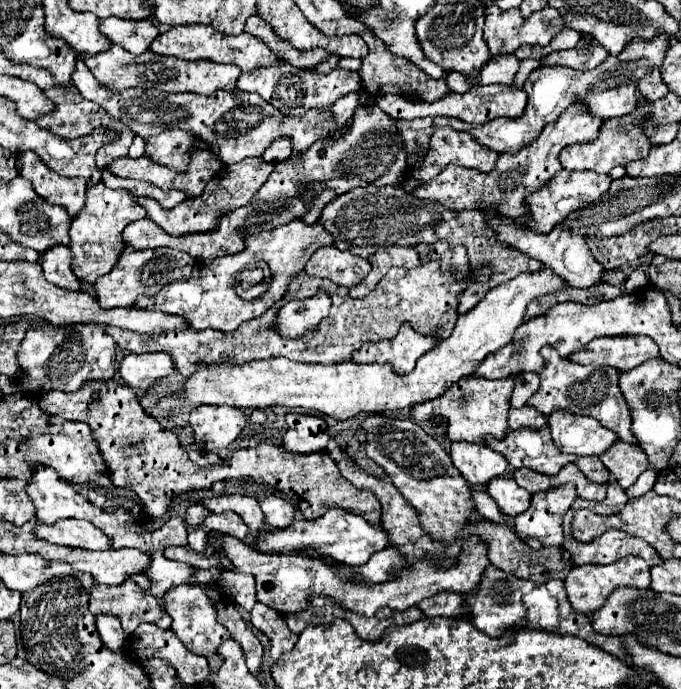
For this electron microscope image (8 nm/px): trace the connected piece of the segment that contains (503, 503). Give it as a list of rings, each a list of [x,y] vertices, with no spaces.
[[[496,477],[488,483],[488,495],[498,503],[506,517],[516,517],[524,513],[530,505],[532,495],[516,485],[512,477]]]

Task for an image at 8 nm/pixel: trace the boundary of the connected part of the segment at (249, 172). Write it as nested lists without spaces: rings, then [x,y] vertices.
[[[244,159],[236,165],[226,165],[226,169],[222,169],[220,173],[216,173],[216,177],[212,177],[212,181],[206,185],[204,193],[198,199],[188,199],[170,211],[162,209],[154,199],[148,197],[138,197],[136,201],[148,211],[148,217],[172,237],[182,237],[184,233],[208,233],[208,229],[216,229],[216,221],[220,221],[220,217],[234,211],[236,207],[246,205],[270,177],[272,169],[274,165],[266,163],[264,159]]]

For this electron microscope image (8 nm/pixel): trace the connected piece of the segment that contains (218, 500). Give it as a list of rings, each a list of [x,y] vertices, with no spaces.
[[[220,495],[220,497],[212,497],[212,499],[204,499],[202,505],[206,509],[210,509],[212,513],[222,513],[222,511],[238,513],[242,517],[242,521],[250,527],[252,533],[258,533],[258,531],[266,529],[264,513],[260,509],[258,501],[252,499],[252,497],[246,497],[246,495]]]

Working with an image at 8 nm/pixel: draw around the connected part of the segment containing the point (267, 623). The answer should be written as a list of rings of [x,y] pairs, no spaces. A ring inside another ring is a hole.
[[[256,603],[250,615],[252,615],[250,623],[270,639],[270,655],[272,655],[274,661],[282,653],[286,653],[286,651],[290,651],[294,647],[298,635],[294,635],[288,629],[286,619],[284,619],[282,613],[276,613],[274,609],[268,609],[266,605]]]

